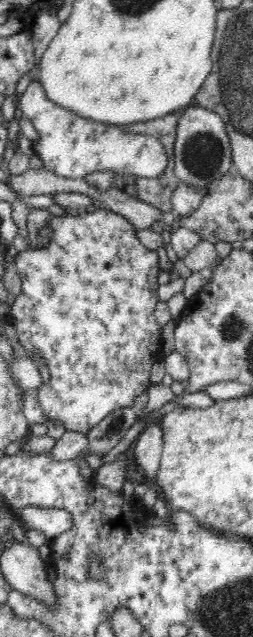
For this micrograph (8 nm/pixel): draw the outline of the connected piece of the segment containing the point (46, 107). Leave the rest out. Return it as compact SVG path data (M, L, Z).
M38 79L31 80L18 100L18 116L32 122L39 134L33 150L43 160L43 166L64 178L83 178L98 170L118 175L152 178L162 174L168 165L163 144L149 134L126 133L124 126L108 125L84 117L50 101Z

